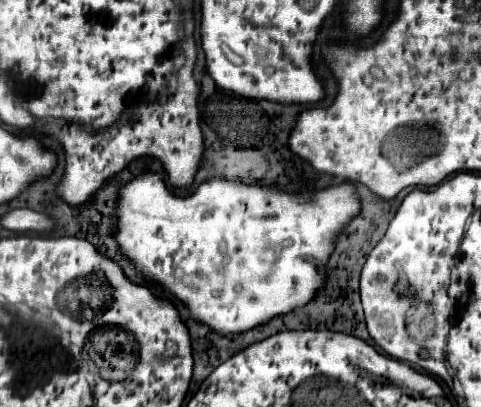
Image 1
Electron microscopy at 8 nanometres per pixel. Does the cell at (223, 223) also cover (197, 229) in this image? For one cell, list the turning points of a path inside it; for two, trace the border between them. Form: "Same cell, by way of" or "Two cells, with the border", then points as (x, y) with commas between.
Same cell, by way of (210, 224)

